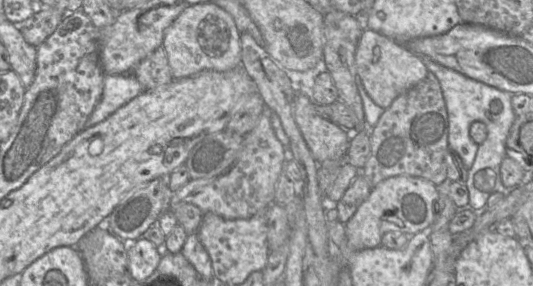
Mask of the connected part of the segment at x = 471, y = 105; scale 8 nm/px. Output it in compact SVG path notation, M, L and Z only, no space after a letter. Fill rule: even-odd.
M425 55L418 56L427 70L433 73L440 83L448 113L449 148L460 156L468 170L466 186L469 192L469 208L475 212L484 211L491 194L502 192L506 196L511 190L505 188L502 183L500 166L502 160L507 156L506 140L516 118L512 107L513 94L466 77L436 63ZM475 121L481 121L487 126L487 137L480 145L472 140L469 133L470 125Z

